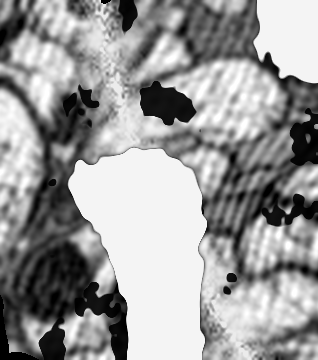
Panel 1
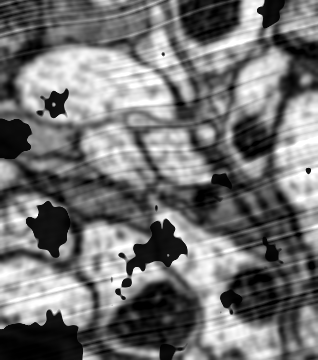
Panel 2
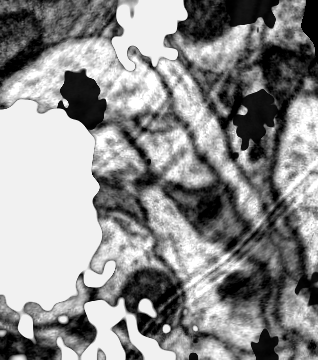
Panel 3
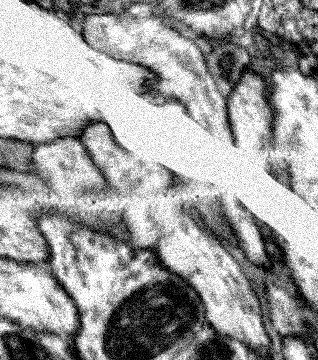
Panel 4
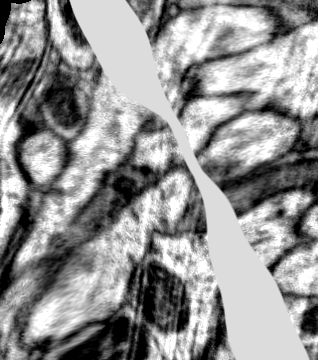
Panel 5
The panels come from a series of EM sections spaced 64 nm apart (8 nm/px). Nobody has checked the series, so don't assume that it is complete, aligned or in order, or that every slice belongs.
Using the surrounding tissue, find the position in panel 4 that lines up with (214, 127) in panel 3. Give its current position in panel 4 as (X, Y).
(211, 94)

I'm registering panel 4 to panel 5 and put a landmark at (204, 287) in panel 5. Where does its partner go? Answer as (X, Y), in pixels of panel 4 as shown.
(85, 301)

